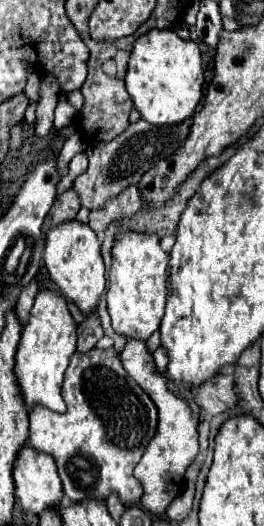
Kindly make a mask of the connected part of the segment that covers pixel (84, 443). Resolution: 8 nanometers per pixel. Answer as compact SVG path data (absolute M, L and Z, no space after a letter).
M112 347L74 353L74 365L66 369L62 397L68 405L64 415L50 409L34 409L30 413L28 445L54 457L64 495L72 503L106 501L116 493L124 507L136 505L144 489L134 477L134 467L156 433L156 405L128 377Z

